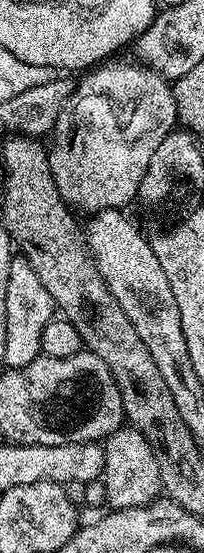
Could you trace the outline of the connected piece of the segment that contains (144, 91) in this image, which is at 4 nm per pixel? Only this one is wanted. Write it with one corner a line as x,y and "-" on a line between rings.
104,62
90,69
82,77
83,82
74,87
74,92
56,118
55,141
49,144
48,160
53,182
64,202
80,213
94,214
104,212
106,208
126,209
136,199
131,192
138,197
146,167
152,161
157,146
177,128
179,111
175,90
167,78
139,62
111,63
115,62

